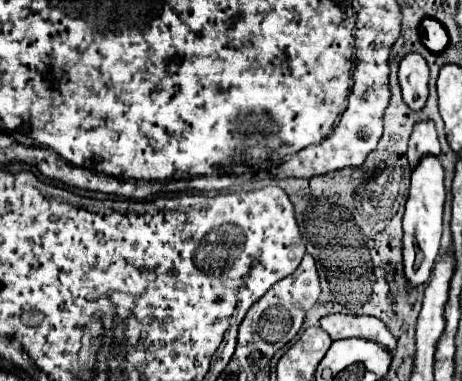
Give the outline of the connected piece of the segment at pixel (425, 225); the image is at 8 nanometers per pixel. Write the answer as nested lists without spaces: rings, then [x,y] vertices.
[[[421,159],[421,163],[413,169],[411,175],[411,189],[403,215],[403,273],[407,279],[407,287],[411,289],[423,285],[429,279],[431,269],[435,265],[441,241],[443,201],[445,187],[443,187],[443,167],[439,159]]]

